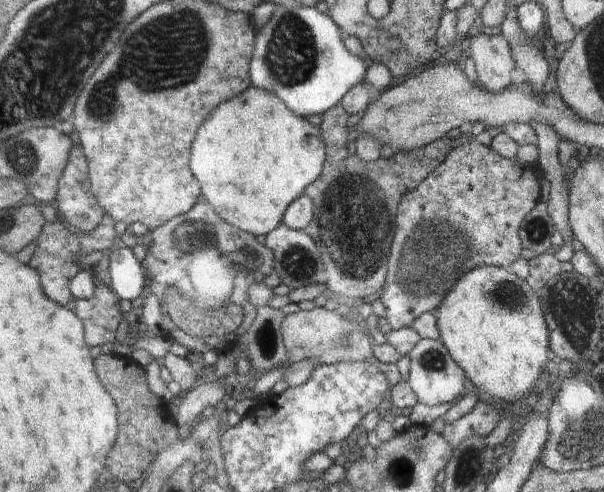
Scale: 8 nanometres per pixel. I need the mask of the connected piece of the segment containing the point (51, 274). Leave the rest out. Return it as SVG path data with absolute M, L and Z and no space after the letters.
M105 214L100 225L89 232L77 232L70 228L66 221L58 216L53 221L46 221L43 232L36 238L37 246L31 256L29 266L40 272L41 284L44 293L53 300L65 306L73 298L69 290L69 282L75 274L79 273L79 266L75 264L75 256L79 252L95 252L113 250L113 240L115 240L115 230L113 230L113 218Z

